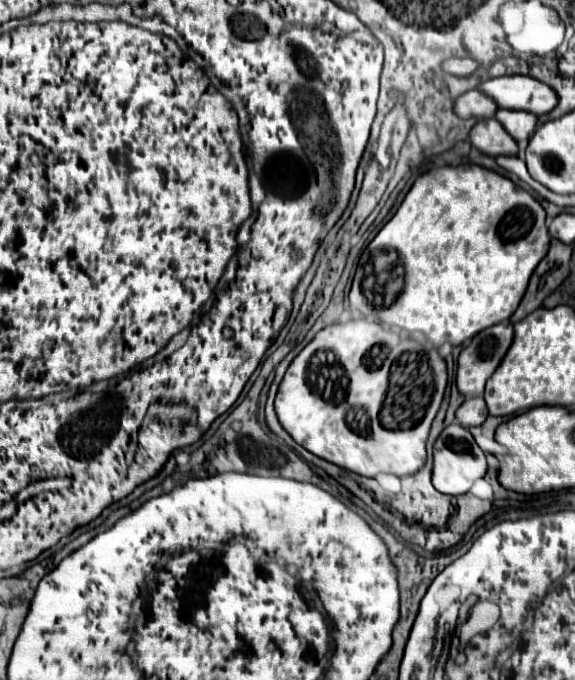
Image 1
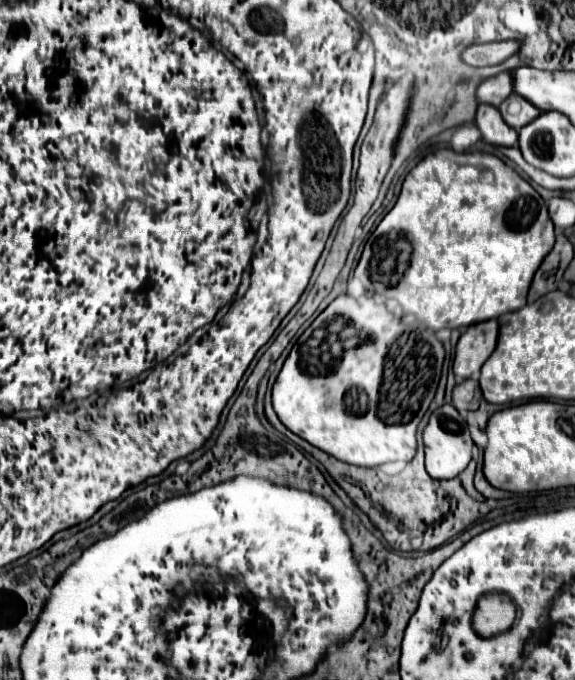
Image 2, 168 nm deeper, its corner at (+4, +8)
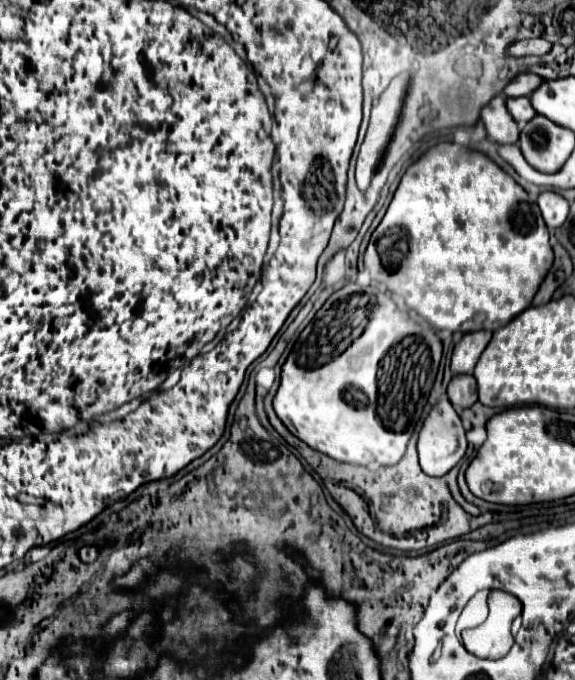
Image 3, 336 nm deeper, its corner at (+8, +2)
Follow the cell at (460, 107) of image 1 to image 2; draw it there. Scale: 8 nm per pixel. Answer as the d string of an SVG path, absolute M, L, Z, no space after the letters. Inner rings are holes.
M502 72L498 76L492 76L492 78L486 78L478 90L476 90L476 96L480 102L486 102L486 104L502 104L502 100L506 100L510 94L514 92L514 84L510 84L510 74L508 72Z

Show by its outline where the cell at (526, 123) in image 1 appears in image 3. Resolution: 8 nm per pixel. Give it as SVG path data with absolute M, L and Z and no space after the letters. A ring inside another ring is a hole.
M526 96L506 100L506 108L508 108L508 112L512 114L512 118L518 122L518 126L524 126L528 120L532 120L532 118L536 116L536 112L534 112L534 108L530 106L530 100L528 100Z

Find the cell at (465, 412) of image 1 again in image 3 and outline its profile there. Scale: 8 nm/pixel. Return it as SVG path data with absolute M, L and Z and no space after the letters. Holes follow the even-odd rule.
M470 374L454 376L452 382L448 384L448 398L460 410L470 408L478 400L476 396L478 396L476 394L476 380Z

